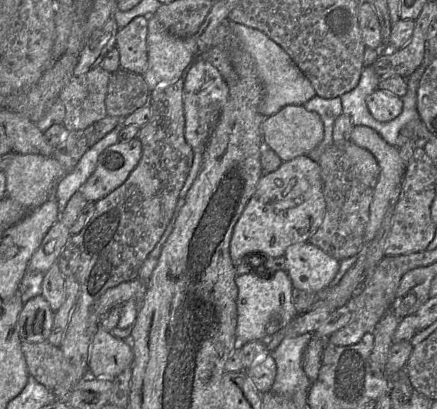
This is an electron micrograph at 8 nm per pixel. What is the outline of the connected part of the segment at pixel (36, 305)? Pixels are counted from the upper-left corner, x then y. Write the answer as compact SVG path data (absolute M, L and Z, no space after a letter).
M42 294L24 303L17 321L21 340L31 343L47 341L52 330L54 314Z

